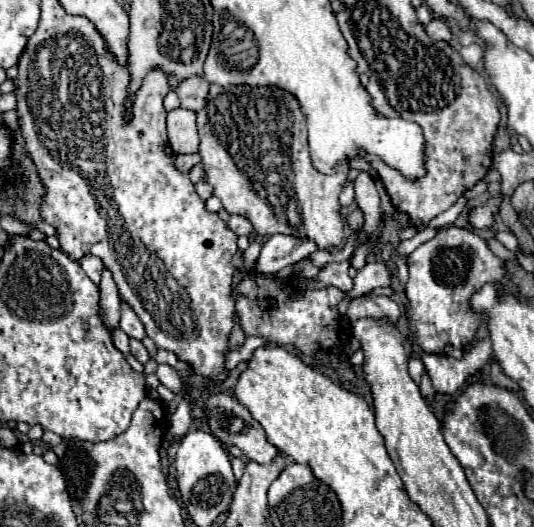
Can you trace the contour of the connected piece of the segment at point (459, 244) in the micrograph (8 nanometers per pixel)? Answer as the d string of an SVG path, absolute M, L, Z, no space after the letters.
M444 227L434 239L422 243L414 253L406 257L410 277L406 283L406 295L410 299L410 311L406 313L410 331L416 337L416 345L426 353L442 353L444 345L462 349L468 345L476 329L482 323L482 315L470 309L470 295L484 283L502 283L504 269L500 259L488 249L486 241L464 227Z

